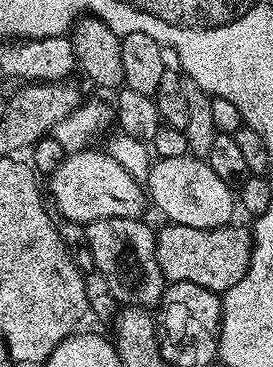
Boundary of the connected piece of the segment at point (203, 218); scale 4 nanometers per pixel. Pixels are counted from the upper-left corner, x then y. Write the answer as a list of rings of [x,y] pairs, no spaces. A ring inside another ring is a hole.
[[[187,154],[184,157],[155,158],[144,178],[148,199],[167,216],[171,223],[192,225],[192,229],[216,229],[227,226],[236,211],[235,192],[206,164],[205,158]]]

